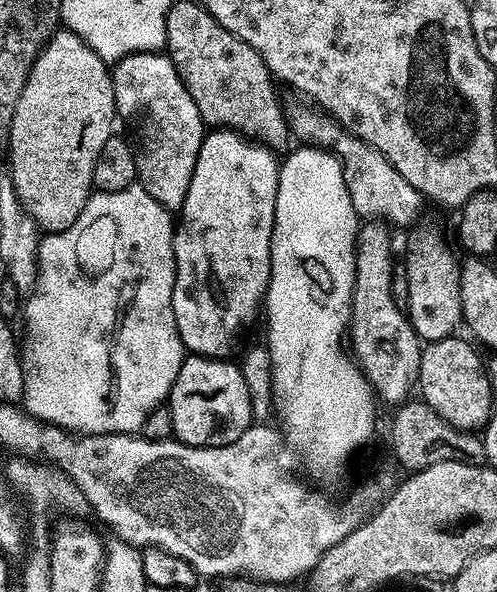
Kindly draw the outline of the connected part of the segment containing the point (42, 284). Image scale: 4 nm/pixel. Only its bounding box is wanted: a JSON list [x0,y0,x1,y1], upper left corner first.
[21,185,184,435]

